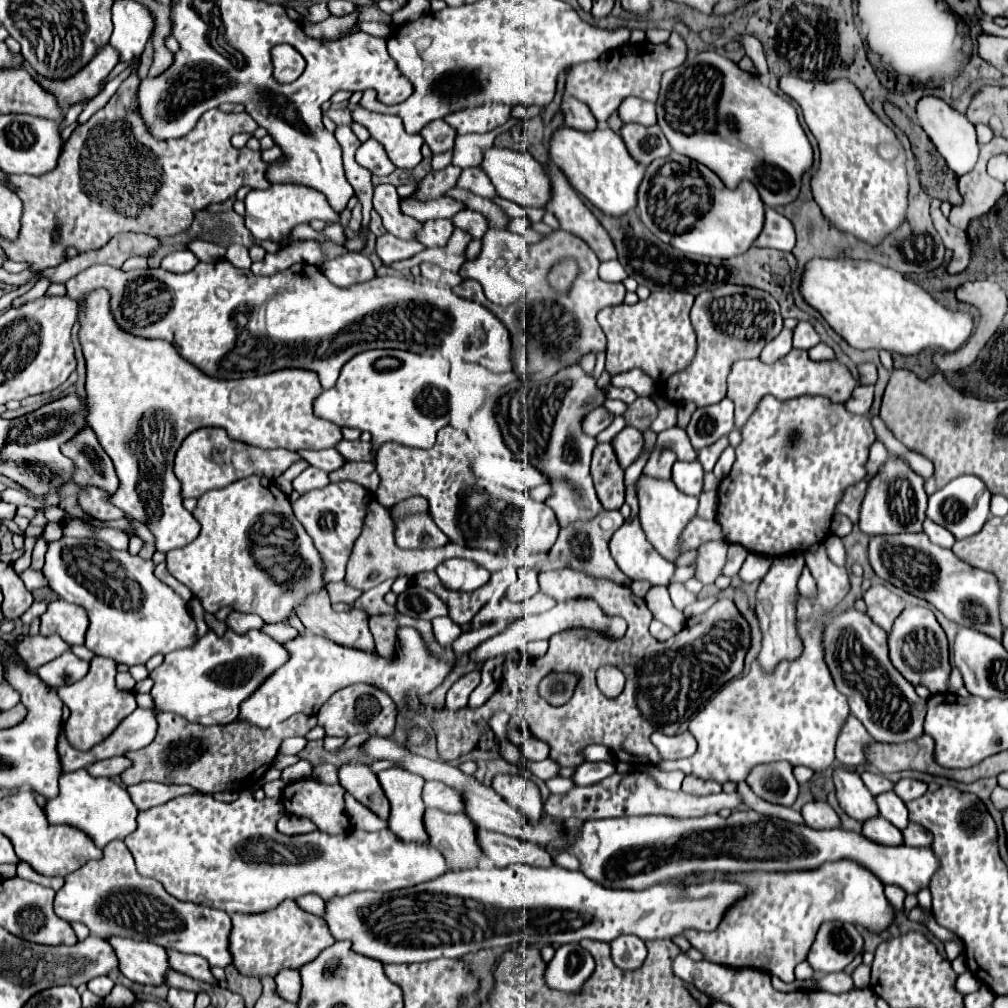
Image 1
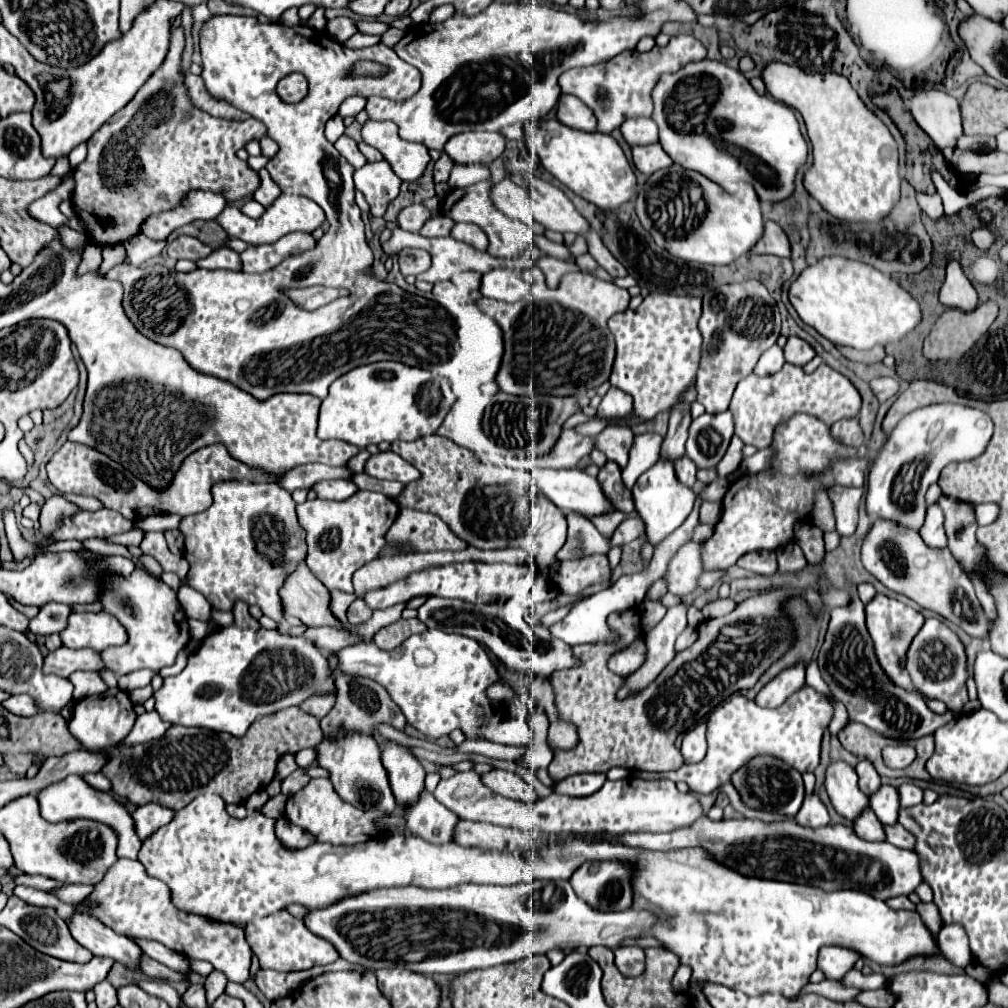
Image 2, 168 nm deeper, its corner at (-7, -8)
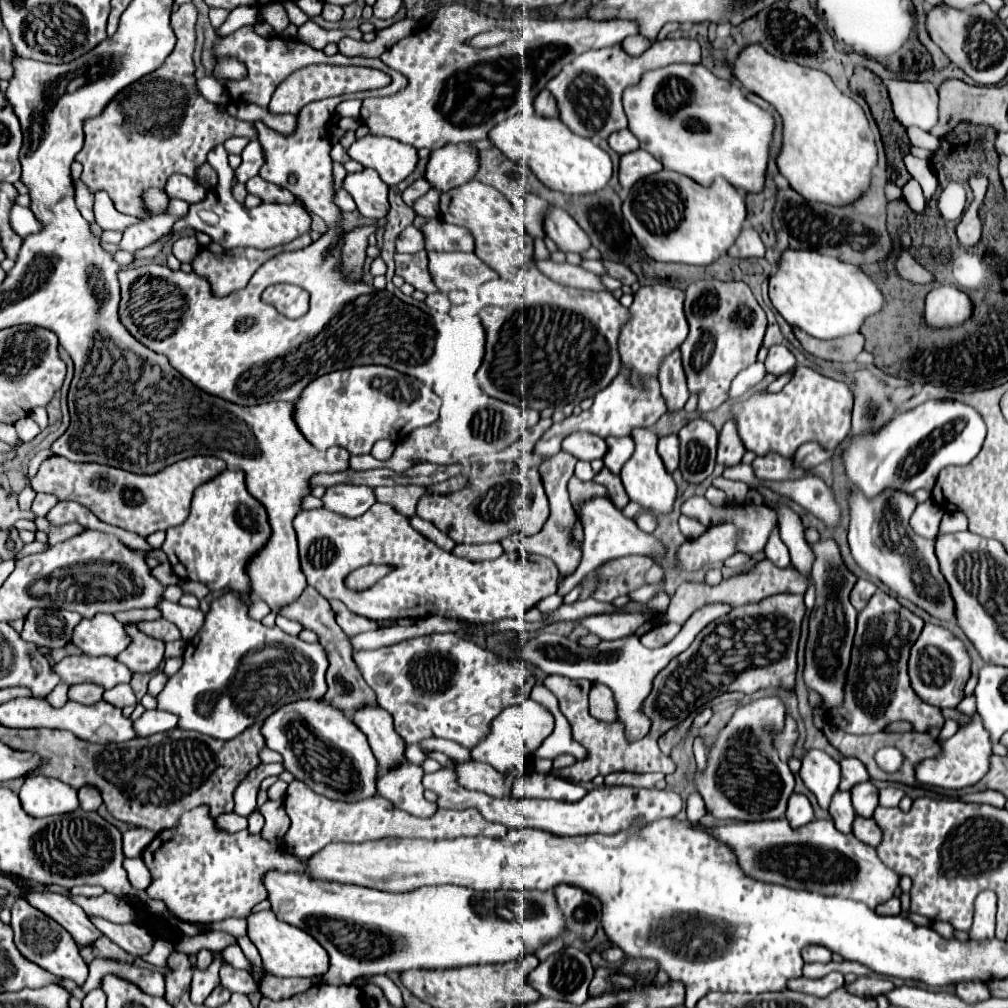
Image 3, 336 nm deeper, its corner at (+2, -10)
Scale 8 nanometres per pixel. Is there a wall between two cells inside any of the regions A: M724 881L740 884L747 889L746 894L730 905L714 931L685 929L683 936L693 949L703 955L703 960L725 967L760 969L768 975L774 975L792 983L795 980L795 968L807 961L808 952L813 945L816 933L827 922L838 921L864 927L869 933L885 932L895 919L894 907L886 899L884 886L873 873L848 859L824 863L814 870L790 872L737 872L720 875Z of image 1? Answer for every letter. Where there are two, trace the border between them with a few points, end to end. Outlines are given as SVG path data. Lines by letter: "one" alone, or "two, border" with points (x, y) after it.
A: one

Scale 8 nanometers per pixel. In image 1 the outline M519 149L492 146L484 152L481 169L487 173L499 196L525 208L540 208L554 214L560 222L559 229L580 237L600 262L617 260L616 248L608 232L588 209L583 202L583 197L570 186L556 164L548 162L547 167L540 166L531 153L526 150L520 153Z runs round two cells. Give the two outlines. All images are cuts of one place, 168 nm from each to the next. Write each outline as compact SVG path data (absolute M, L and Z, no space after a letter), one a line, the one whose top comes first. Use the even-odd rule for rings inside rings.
M492 148L484 152L481 169L487 173L488 178L496 188L499 196L517 203L525 208L540 208L546 211L548 202L552 200L552 181L545 167L535 161L533 155L520 148Z
M548 162L548 166L545 167L546 172L549 173L552 181L552 200L548 202L546 206L546 211L552 213L557 217L560 222L560 228L566 231L567 233L574 234L575 237L580 237L580 240L588 244L588 248L592 249L592 252L598 257L600 262L607 262L611 260L617 260L617 252L614 244L608 235L608 232L600 222L596 220L594 214L588 209L586 204L583 202L583 197L581 197L573 187L570 186L570 183L566 180L566 177L563 176L560 169L556 167L555 163Z

